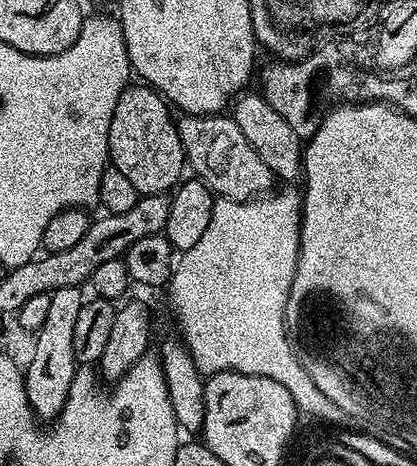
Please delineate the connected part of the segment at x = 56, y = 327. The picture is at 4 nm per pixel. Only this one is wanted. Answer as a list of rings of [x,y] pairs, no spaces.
[[[71,286],[50,292],[49,312],[34,338],[36,341],[33,353],[24,372],[25,388],[29,403],[33,406],[34,416],[40,417],[42,420],[56,420],[69,395],[69,389],[77,372],[77,362],[74,357],[74,335],[76,318],[79,317],[79,310],[85,302],[83,291],[80,286]]]

